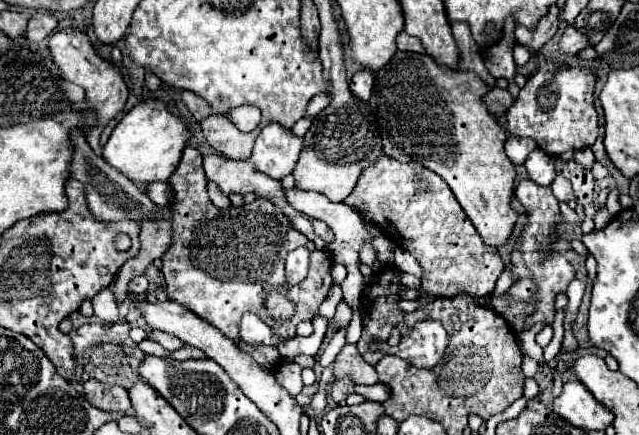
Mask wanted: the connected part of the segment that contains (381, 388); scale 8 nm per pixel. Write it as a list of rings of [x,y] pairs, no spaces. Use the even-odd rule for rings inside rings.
[[[382,382],[374,386],[356,386],[356,392],[362,394],[366,400],[374,400],[374,402],[386,402],[390,398],[390,388]]]

